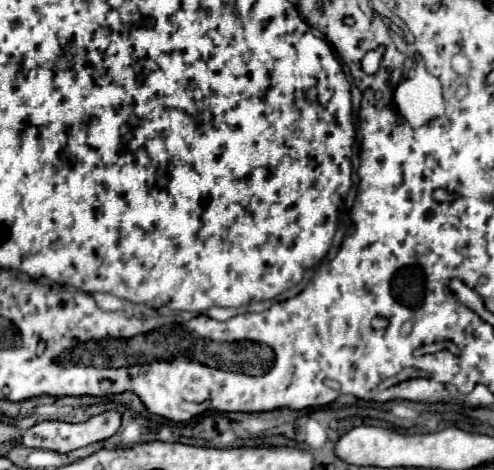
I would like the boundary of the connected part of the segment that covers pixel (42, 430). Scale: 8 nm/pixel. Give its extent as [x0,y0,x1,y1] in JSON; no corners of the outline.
[22,410,122,454]

